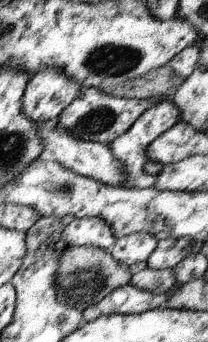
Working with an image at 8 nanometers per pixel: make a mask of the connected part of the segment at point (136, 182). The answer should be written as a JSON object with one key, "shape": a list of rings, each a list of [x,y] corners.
{"shape":[[[172,98],[160,100],[144,111],[132,124],[132,127],[130,127],[126,134],[114,141],[112,145],[114,155],[120,161],[124,162],[127,171],[127,179],[121,184],[122,187],[142,189],[151,188],[154,185],[157,175],[151,176],[144,173],[143,165],[148,161],[145,154],[146,146],[150,145],[162,132],[170,129],[180,119],[182,119],[180,117],[180,110]]]}

